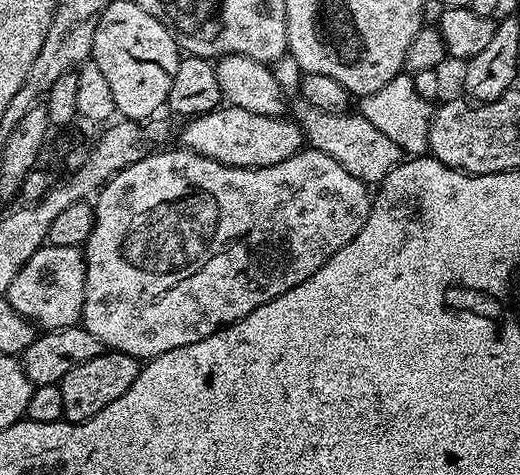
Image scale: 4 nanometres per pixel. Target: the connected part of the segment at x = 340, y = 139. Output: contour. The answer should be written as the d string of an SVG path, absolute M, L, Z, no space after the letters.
M297 98L295 122L299 123L300 130L304 132L307 146L313 151L326 153L326 157L334 157L350 177L358 177L358 181L369 185L383 184L398 164L402 162L402 153L386 133L381 133L366 117L359 113L322 113L322 109L314 109L304 99Z

